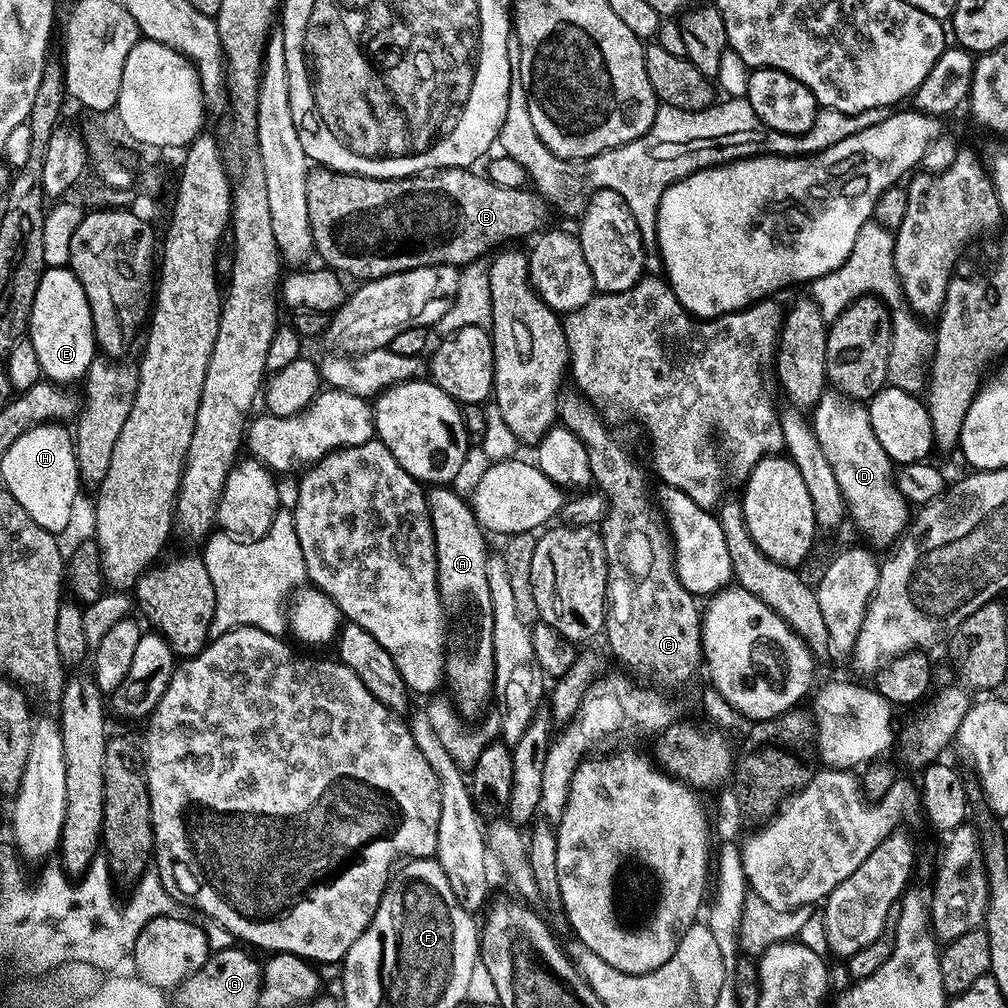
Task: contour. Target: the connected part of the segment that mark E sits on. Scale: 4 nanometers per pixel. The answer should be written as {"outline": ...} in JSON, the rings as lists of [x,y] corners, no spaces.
{"outline":[[[70,268],[45,269],[42,282],[39,283],[38,295],[34,302],[28,340],[33,344],[43,375],[47,381],[61,386],[72,386],[74,382],[83,381],[93,362],[98,357],[96,331],[93,324],[93,312],[81,283]]]}

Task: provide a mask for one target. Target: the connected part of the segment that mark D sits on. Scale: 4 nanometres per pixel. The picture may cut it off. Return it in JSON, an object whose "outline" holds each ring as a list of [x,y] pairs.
{"outline":[[[828,390],[814,409],[816,437],[838,478],[844,500],[848,503],[850,520],[860,527],[871,547],[891,549],[908,531],[914,512],[894,479],[892,459],[882,450],[878,434],[870,423],[870,414],[863,403],[849,400],[836,390]]]}

